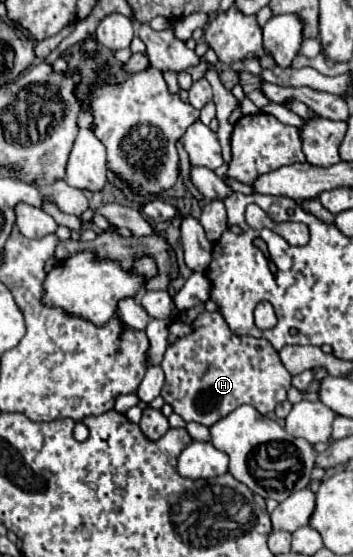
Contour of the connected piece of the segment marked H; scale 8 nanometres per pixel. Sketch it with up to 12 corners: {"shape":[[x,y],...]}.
{"shape":[[203,311],[161,361],[161,397],[211,427],[287,399],[265,339]]}

